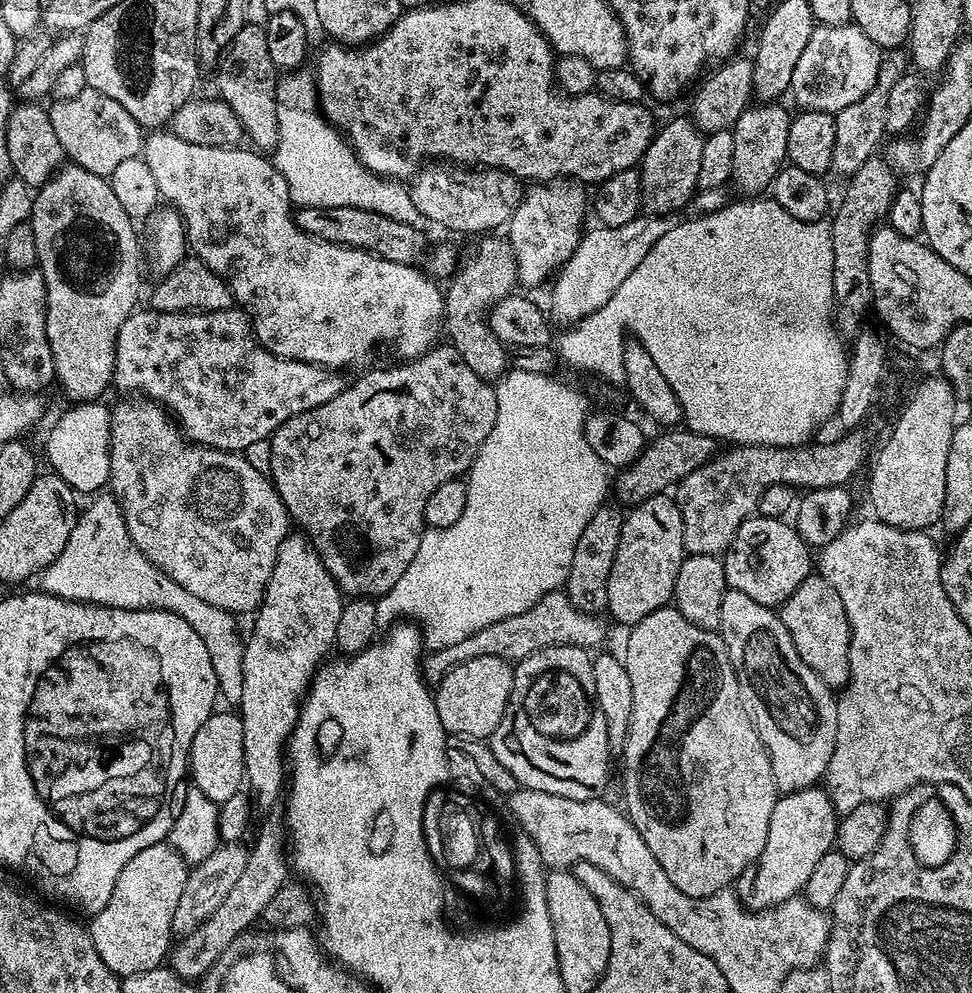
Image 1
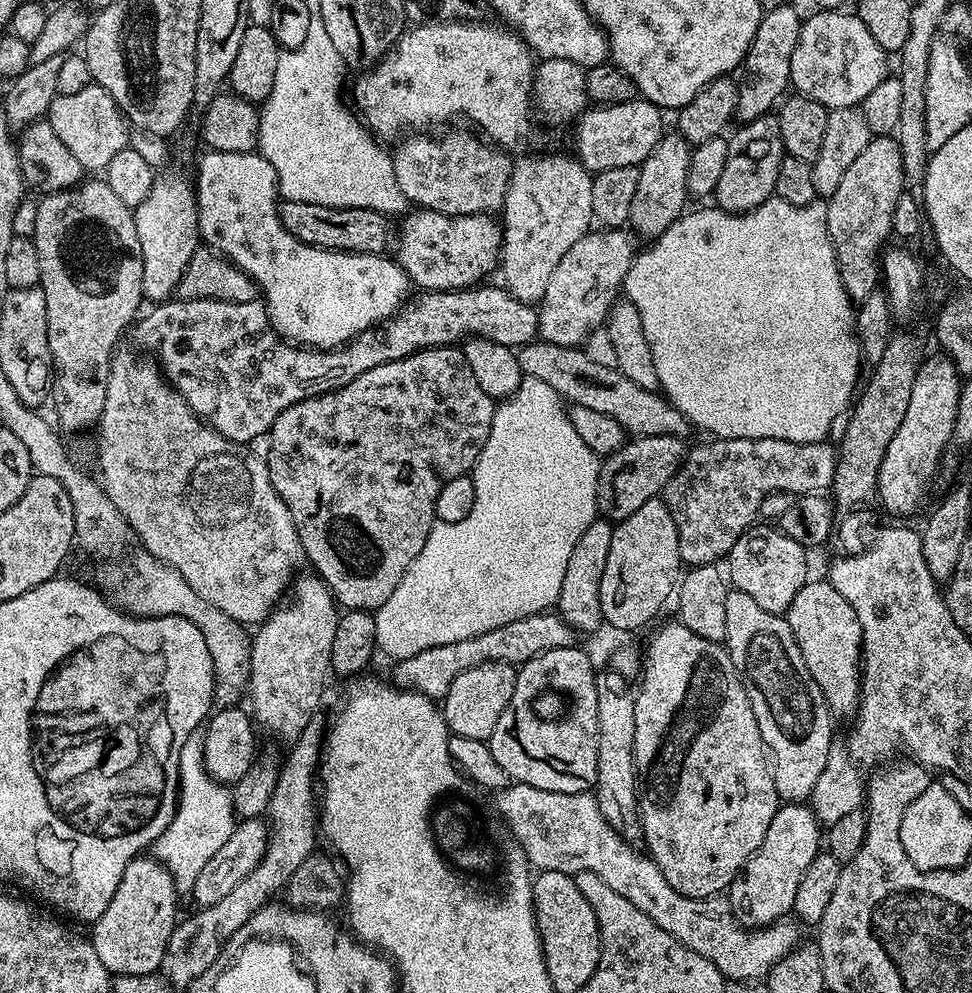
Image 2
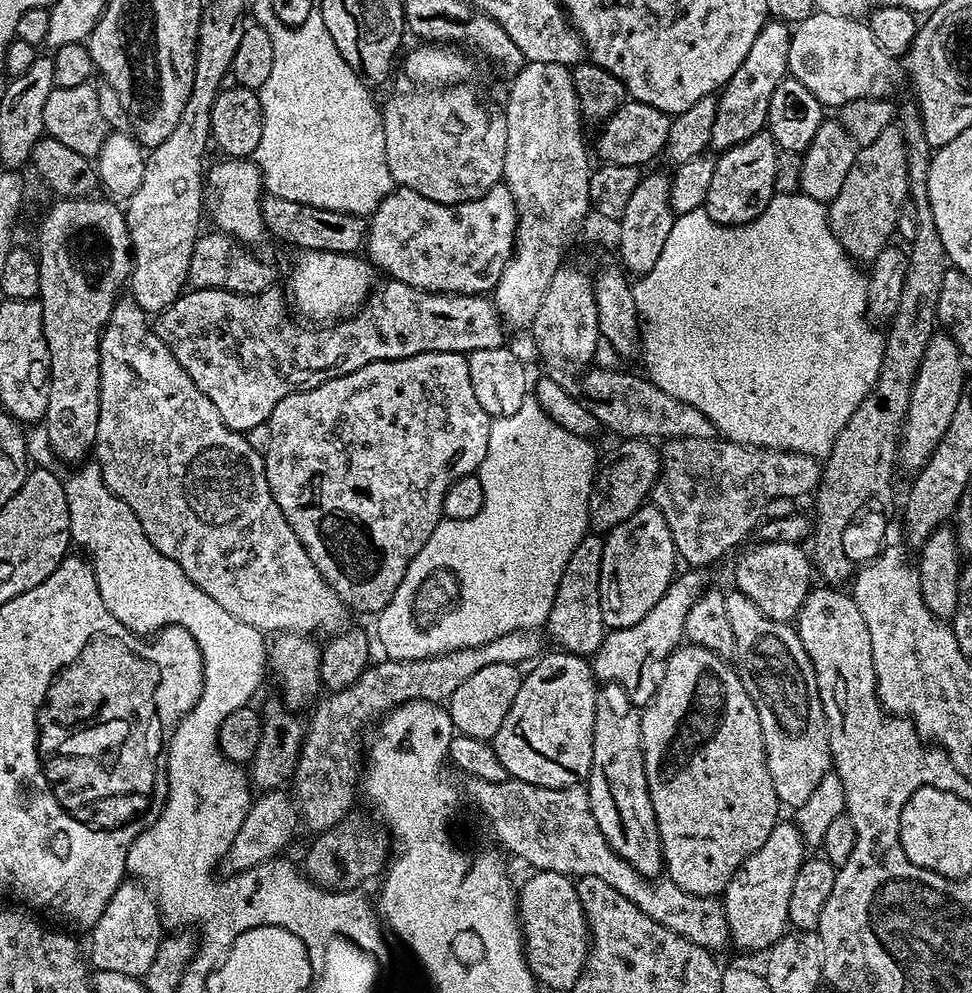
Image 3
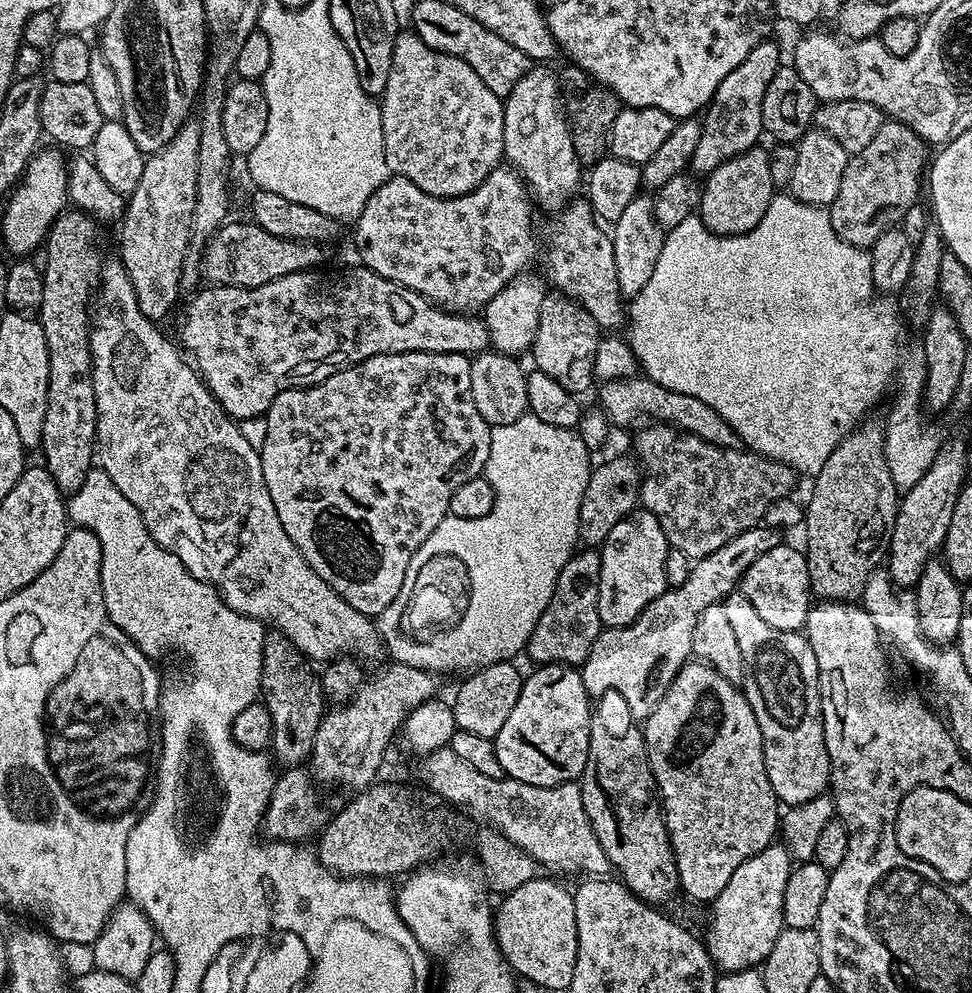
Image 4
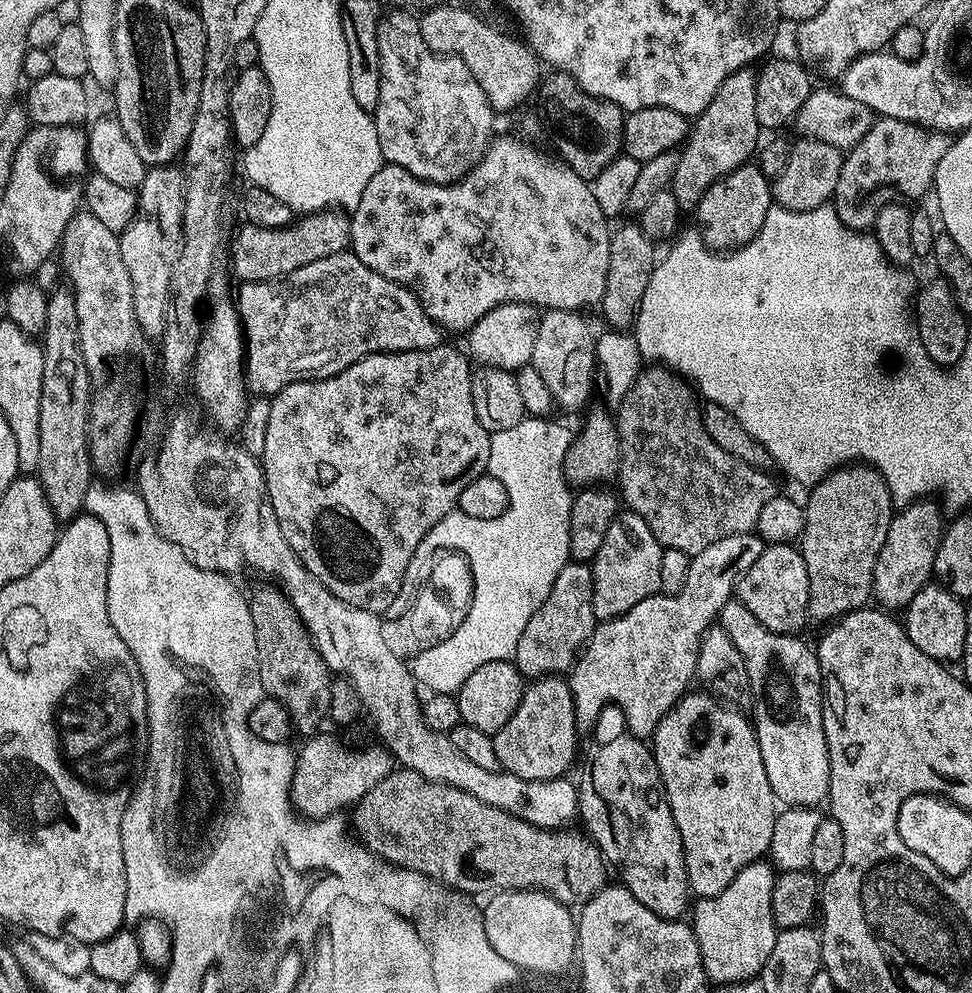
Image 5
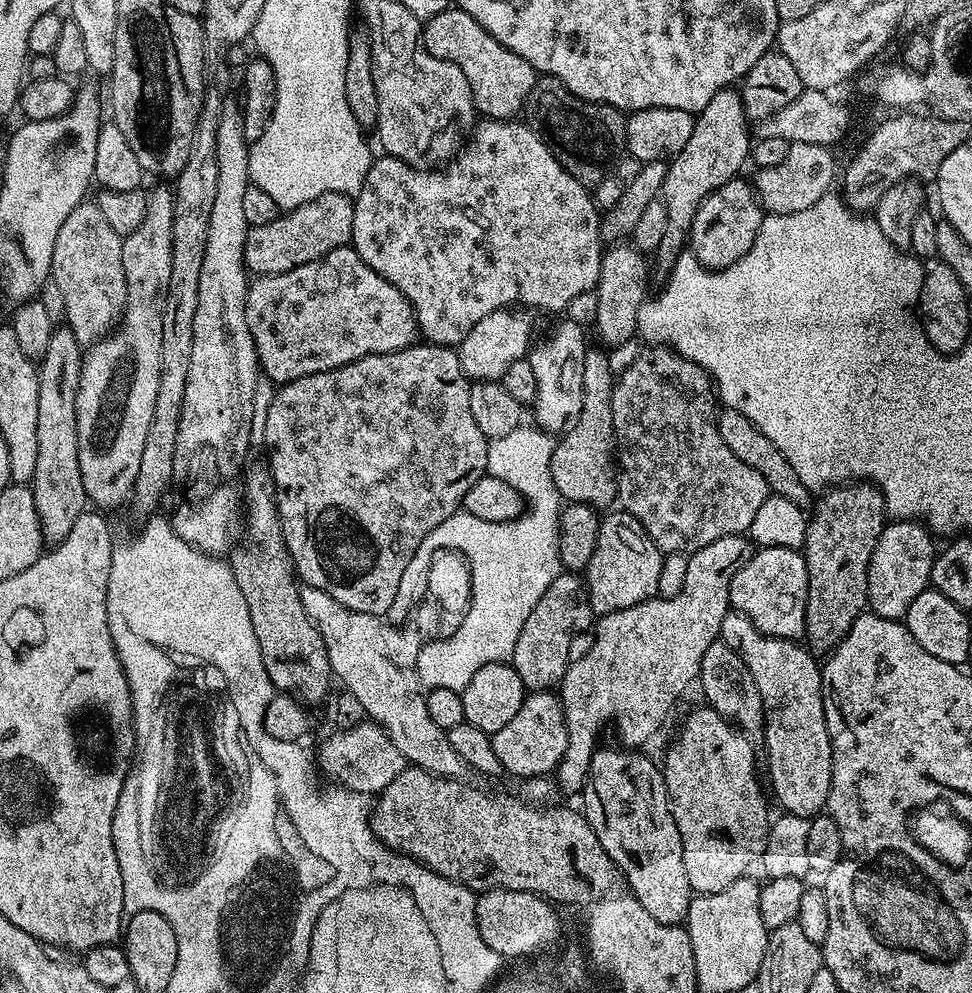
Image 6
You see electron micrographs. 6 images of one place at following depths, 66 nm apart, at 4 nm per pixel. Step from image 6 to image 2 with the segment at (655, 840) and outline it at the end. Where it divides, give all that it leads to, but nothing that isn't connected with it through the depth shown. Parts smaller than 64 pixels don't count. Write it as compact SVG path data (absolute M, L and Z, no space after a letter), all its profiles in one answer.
M605 667L596 673L596 689L598 690L598 778L594 795L602 814L616 828L617 832L629 842L641 839L640 810L638 807L638 781L636 779L636 763L632 757L634 750L634 706L636 692L629 677L618 674L611 668Z

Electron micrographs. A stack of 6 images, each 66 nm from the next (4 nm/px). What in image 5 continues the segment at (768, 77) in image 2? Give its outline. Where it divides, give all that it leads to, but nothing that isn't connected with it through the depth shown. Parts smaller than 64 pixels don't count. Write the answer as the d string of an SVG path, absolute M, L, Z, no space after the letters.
M751 67L739 68L726 78L726 82L722 82L722 86L718 86L706 110L702 110L691 121L690 131L679 149L676 169L670 181L670 190L681 205L695 205L714 181L753 159L758 148L756 139L762 135L752 105L752 90L755 86L756 72Z

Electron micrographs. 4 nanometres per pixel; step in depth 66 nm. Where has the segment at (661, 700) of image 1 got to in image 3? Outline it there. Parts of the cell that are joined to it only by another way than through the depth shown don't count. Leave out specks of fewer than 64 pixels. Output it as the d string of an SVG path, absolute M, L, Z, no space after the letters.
M685 643L676 649L668 657L663 665L658 681L658 687L652 700L643 705L640 714L640 742L644 746L644 773L648 783L650 802L654 806L654 818L658 824L658 834L662 842L662 854L664 855L664 872L667 879L673 880L684 892L695 896L716 896L723 893L724 887L730 882L730 878L750 858L750 854L762 847L766 838L770 838L770 830L778 823L776 816L782 811L782 805L776 799L774 782L770 778L770 770L766 762L766 750L762 738L762 722L758 722L758 710L746 694L746 690L740 681L740 674L725 657L715 656L710 650L706 650L697 644Z

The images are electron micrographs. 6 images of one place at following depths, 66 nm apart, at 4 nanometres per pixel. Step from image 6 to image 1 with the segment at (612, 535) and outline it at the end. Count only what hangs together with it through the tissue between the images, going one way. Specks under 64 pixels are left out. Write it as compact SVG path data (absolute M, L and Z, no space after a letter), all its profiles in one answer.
M671 495L651 496L640 504L631 505L622 522L614 566L610 566L607 615L631 626L642 622L646 614L665 607L672 600L674 582L678 582L678 570L682 570L685 555L682 514Z

